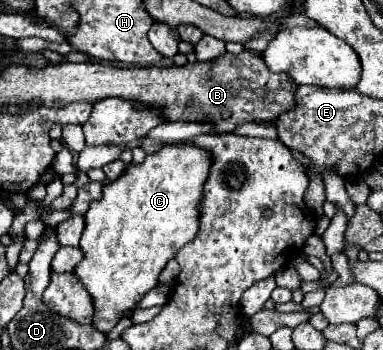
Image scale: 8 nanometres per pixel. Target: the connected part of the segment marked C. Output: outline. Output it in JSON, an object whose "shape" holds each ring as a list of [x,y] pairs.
{"shape":[[[192,142],[166,144],[166,146],[162,146],[160,150],[156,150],[156,152],[152,152],[152,154],[146,154],[146,158],[144,158],[142,164],[136,164],[136,166],[130,164],[130,166],[124,170],[124,174],[122,174],[120,178],[108,182],[108,184],[102,188],[102,198],[96,200],[96,202],[92,202],[92,206],[88,208],[88,212],[86,212],[86,216],[84,216],[84,218],[86,218],[86,228],[84,228],[84,234],[82,234],[82,240],[80,240],[80,250],[84,252],[84,260],[76,266],[76,274],[84,280],[84,286],[86,286],[86,290],[90,292],[90,296],[92,296],[92,300],[94,300],[94,304],[96,304],[96,314],[94,314],[92,326],[96,326],[100,332],[108,334],[108,332],[118,324],[120,314],[122,314],[124,310],[132,310],[132,308],[136,306],[136,302],[138,302],[146,292],[150,292],[150,290],[158,284],[158,274],[162,272],[162,268],[166,266],[166,262],[172,260],[172,258],[176,256],[176,252],[178,252],[186,242],[190,242],[190,240],[196,236],[198,226],[200,226],[200,212],[198,212],[198,210],[200,210],[200,202],[202,202],[202,196],[204,196],[204,186],[202,186],[202,184],[208,180],[208,170],[210,170],[210,166],[212,166],[212,154],[208,154],[204,148],[192,146]]]}

